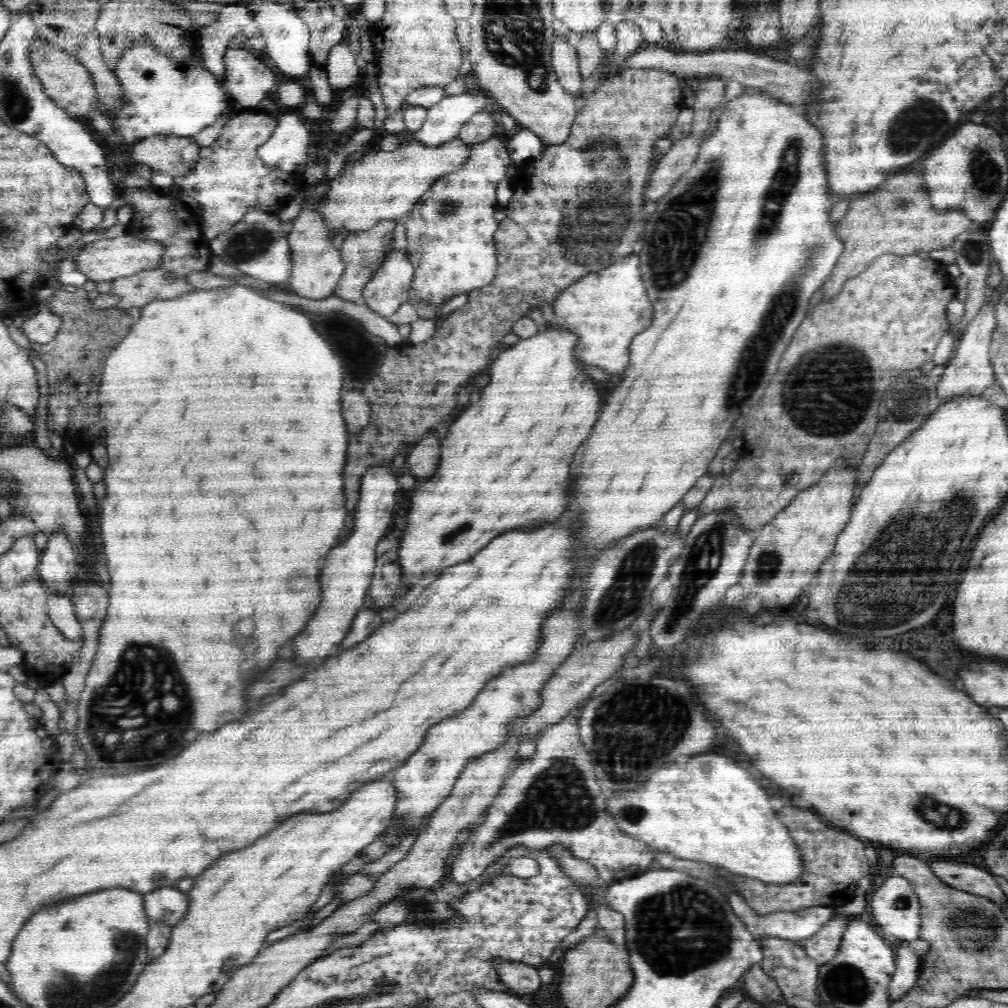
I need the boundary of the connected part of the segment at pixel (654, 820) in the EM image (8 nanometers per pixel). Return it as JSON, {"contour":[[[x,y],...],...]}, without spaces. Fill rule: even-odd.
{"contour":[[[700,754],[692,758],[684,768],[674,762],[652,774],[652,778],[638,786],[638,790],[606,793],[608,813],[614,815],[618,829],[638,838],[658,850],[674,854],[678,858],[700,860],[726,868],[723,870],[742,877],[758,879],[766,884],[782,885],[800,878],[804,861],[794,838],[786,832],[786,826],[776,818],[770,806],[770,794],[744,770],[742,764],[720,754]]]}

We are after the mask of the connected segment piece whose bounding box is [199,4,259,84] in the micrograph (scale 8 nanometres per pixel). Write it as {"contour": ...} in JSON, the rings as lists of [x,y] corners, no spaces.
{"contour":[[[239,4],[225,5],[217,21],[199,27],[204,67],[220,84],[225,82],[226,50],[230,42],[244,30],[249,33],[249,37],[252,37],[259,32],[259,26],[252,12],[246,6]]]}

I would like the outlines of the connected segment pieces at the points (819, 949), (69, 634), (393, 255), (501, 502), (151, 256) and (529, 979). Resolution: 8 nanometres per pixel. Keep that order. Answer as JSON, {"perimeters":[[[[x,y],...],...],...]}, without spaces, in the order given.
{"perimeters":[[[[832,914],[830,920],[814,936],[800,942],[807,955],[819,965],[833,959],[840,948],[846,928],[846,918],[841,914]]],[[[67,592],[47,594],[47,613],[54,625],[68,640],[83,638],[83,630],[76,618],[72,599]]],[[[392,247],[385,261],[375,270],[374,276],[365,284],[362,302],[380,316],[389,319],[401,304],[409,300],[409,288],[414,267],[407,251]]],[[[541,328],[538,334],[530,336],[530,338],[520,339],[518,343],[504,348],[504,350],[497,356],[495,361],[488,365],[490,367],[490,380],[482,390],[478,408],[468,408],[463,412],[456,421],[450,426],[448,436],[441,441],[441,456],[440,466],[438,472],[424,482],[410,498],[410,512],[406,515],[406,530],[402,533],[400,542],[400,550],[398,550],[398,562],[401,566],[402,585],[405,592],[410,594],[416,582],[424,580],[428,574],[436,572],[436,570],[443,571],[446,567],[450,567],[458,562],[466,562],[470,558],[476,556],[476,552],[480,552],[478,548],[484,548],[490,544],[490,540],[494,540],[496,536],[510,532],[510,530],[528,530],[546,522],[556,522],[556,518],[560,518],[560,514],[566,510],[566,476],[568,476],[568,464],[572,460],[574,450],[578,448],[578,444],[582,444],[590,432],[592,426],[598,418],[598,410],[600,410],[600,396],[596,386],[592,384],[592,380],[578,368],[578,362],[574,358],[575,346],[577,344],[577,334],[569,330],[562,330],[561,328]]],[[[124,234],[115,238],[95,240],[81,248],[75,256],[77,270],[96,282],[113,281],[116,278],[132,276],[141,270],[158,267],[161,264],[165,248],[153,240],[142,240],[135,236]]],[[[494,960],[494,969],[498,977],[506,987],[512,991],[530,997],[532,992],[542,987],[542,979],[535,966],[522,964],[521,962],[506,962],[505,960]]]]}

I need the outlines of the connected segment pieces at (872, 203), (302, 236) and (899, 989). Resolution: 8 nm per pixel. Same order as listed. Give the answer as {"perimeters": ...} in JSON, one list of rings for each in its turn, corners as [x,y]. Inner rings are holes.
{"perimeters":[[[[893,172],[887,182],[860,198],[851,199],[849,209],[837,223],[838,228],[835,229],[844,243],[844,250],[834,272],[821,287],[822,298],[834,298],[849,278],[864,272],[876,258],[885,254],[910,256],[918,251],[930,252],[950,247],[957,236],[968,232],[970,224],[976,226],[959,208],[938,214],[931,205],[922,176],[909,172]]],[[[302,208],[296,218],[291,221],[291,231],[286,234],[291,250],[292,270],[289,276],[288,288],[304,298],[322,300],[335,294],[336,285],[345,271],[341,254],[332,245],[332,236],[325,228],[325,222],[317,210]]],[[[918,938],[918,942],[902,942],[900,948],[894,948],[895,973],[888,986],[891,1002],[902,1000],[904,995],[916,984],[920,976],[920,964],[930,948],[929,942]],[[898,950],[898,952],[896,952]]]]}

